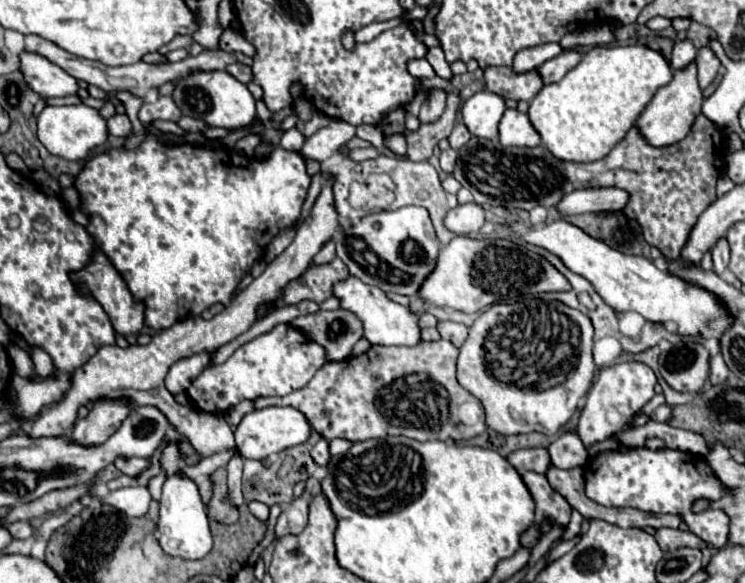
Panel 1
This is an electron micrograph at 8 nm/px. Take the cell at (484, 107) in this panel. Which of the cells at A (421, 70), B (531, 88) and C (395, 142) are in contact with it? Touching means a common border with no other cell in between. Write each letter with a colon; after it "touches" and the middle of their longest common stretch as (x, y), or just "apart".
A: apart
B: touches (495, 93)
C: apart

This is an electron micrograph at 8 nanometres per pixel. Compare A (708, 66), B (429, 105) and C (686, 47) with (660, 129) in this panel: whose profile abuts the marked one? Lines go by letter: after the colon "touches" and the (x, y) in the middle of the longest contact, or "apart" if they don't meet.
A: touches (697, 75)
B: apart
C: touches (685, 65)

